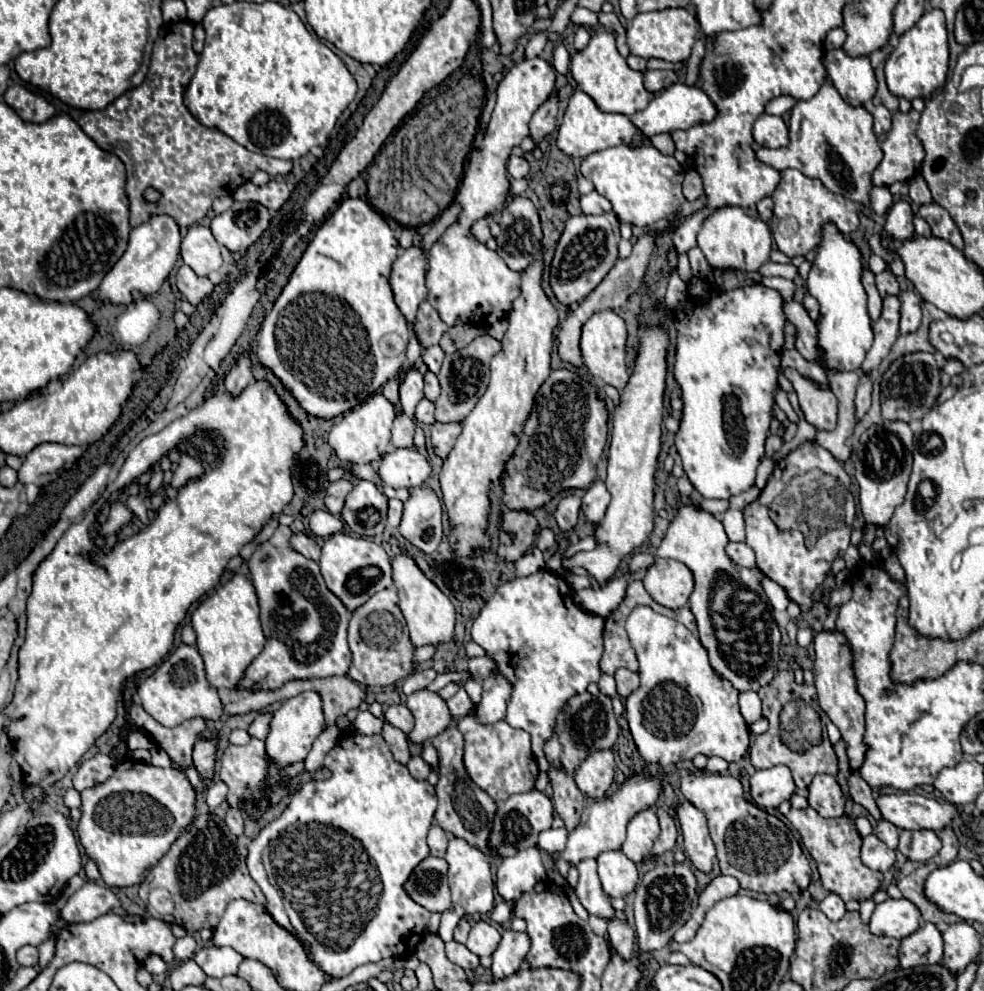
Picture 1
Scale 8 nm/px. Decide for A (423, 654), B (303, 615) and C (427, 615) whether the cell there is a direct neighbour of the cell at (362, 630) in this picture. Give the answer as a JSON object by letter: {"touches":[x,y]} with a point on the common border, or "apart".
{"A":{"touches":[413,658]},"B":{"touches":[348,643]},"C":{"touches":[403,616]}}

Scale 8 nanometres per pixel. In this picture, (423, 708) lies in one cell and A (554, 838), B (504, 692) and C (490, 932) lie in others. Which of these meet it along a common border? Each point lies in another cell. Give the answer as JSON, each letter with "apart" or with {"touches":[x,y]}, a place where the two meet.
{"A":"apart","B":"apart","C":"apart"}

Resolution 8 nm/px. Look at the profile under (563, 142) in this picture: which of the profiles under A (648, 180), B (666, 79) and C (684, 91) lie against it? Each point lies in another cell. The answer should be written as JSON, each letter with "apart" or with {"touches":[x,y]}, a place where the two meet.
{"A":{"touches":[613,146]},"B":"apart","C":{"touches":[637,129]}}

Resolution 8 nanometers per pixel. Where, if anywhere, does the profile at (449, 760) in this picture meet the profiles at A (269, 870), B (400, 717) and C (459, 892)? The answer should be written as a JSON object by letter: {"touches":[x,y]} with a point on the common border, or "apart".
{"A":{"touches":[437,804]},"B":"apart","C":{"touches":[473,845]}}

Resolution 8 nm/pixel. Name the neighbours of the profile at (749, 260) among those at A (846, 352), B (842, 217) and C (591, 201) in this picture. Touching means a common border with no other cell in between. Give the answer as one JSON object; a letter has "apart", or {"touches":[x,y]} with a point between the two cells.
{"A":"apart","B":{"touches":[771,233]},"C":"apart"}

